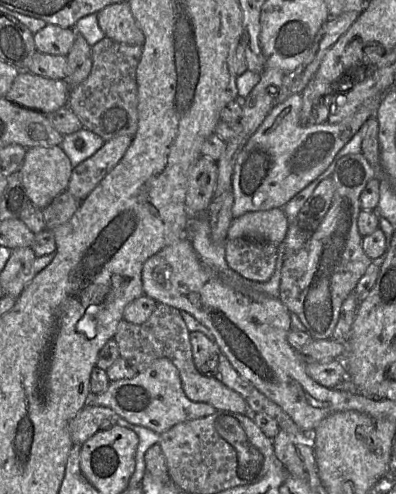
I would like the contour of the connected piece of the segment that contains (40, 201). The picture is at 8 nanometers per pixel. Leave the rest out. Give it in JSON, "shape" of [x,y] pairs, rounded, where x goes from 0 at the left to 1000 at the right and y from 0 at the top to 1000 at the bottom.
{"shape":[[[152,296],[66,302],[48,340],[56,372],[76,409],[106,425],[169,385],[184,338]]]}

